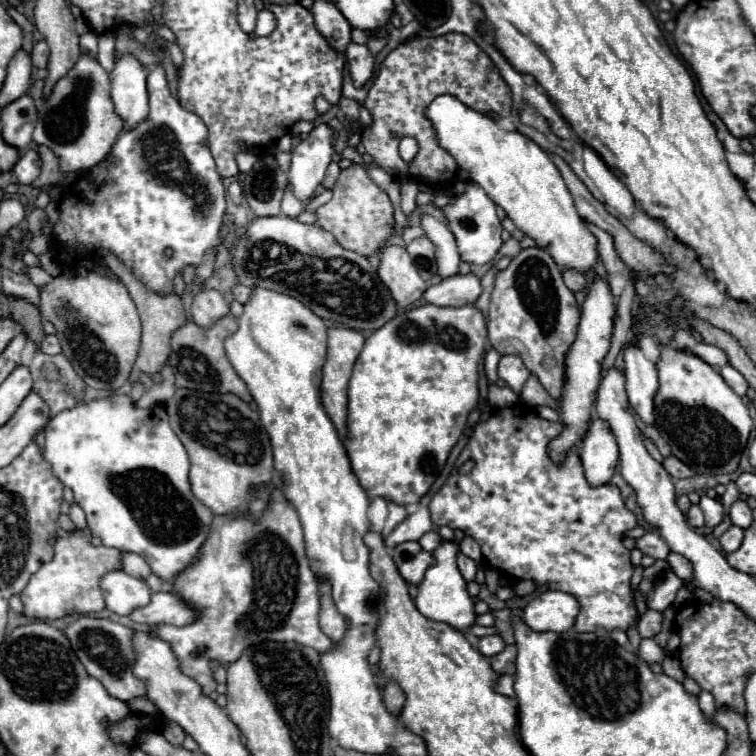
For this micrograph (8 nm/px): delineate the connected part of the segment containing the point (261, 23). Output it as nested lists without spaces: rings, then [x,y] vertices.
[[[262,9],[262,11],[258,13],[258,21],[256,21],[256,31],[254,31],[254,35],[270,35],[270,33],[274,31],[274,27],[276,27],[274,15],[272,15],[268,9]]]

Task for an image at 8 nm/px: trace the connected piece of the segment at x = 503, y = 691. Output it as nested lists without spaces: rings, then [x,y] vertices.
[[[498,675],[498,677],[496,677],[496,683],[494,683],[494,689],[496,689],[500,695],[516,697],[516,693],[514,693],[514,677],[512,677],[512,675]]]

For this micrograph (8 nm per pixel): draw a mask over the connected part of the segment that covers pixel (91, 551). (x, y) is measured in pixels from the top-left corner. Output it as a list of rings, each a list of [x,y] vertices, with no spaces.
[[[74,529],[68,537],[60,537],[54,545],[54,557],[48,563],[42,563],[42,567],[30,577],[26,589],[20,593],[20,599],[24,603],[24,615],[28,619],[60,619],[70,613],[98,613],[106,607],[104,593],[100,587],[100,581],[106,573],[122,569],[122,551],[114,547],[104,545],[92,545],[92,535],[88,529]]]

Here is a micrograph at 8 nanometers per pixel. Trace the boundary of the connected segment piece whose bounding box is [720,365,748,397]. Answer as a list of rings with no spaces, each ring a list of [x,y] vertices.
[[[728,365],[728,367],[722,367],[720,373],[722,373],[724,381],[734,389],[734,393],[738,393],[740,397],[746,395],[746,391],[748,391],[748,383],[746,383],[746,379],[742,377],[740,371],[736,371],[732,365]]]

